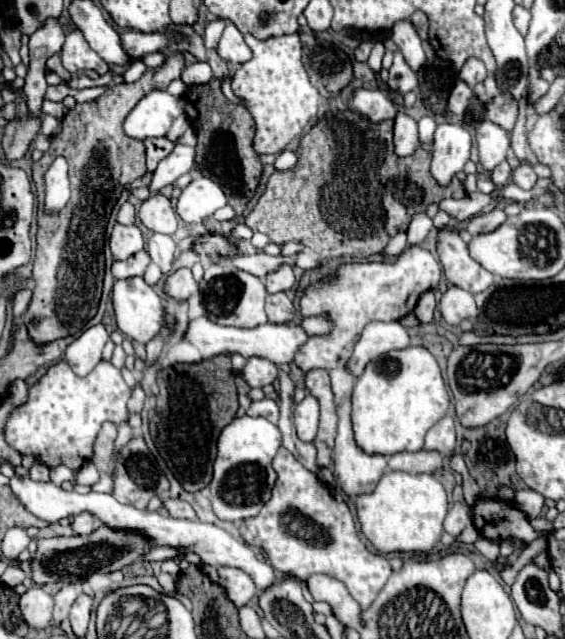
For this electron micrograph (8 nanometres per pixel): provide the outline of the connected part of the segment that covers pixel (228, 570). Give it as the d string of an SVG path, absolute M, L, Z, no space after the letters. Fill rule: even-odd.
M219 567L217 573L219 573L221 589L229 597L229 601L235 603L235 607L247 605L257 595L257 587L245 571L235 567Z

